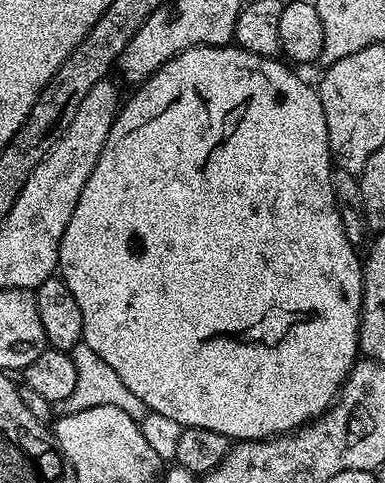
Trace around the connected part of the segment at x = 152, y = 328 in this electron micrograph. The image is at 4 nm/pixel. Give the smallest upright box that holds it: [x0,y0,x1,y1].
[58,45,363,442]

